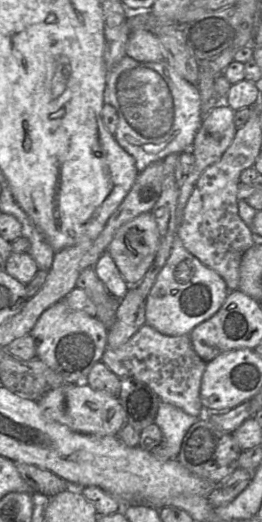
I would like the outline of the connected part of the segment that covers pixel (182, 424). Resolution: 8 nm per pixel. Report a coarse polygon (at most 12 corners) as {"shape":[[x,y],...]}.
{"shape":[[160,401],[154,423],[178,456],[199,417]]}

